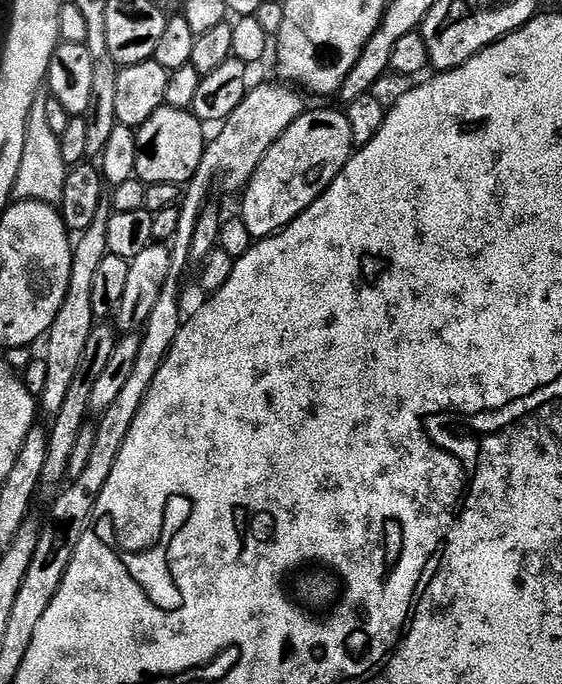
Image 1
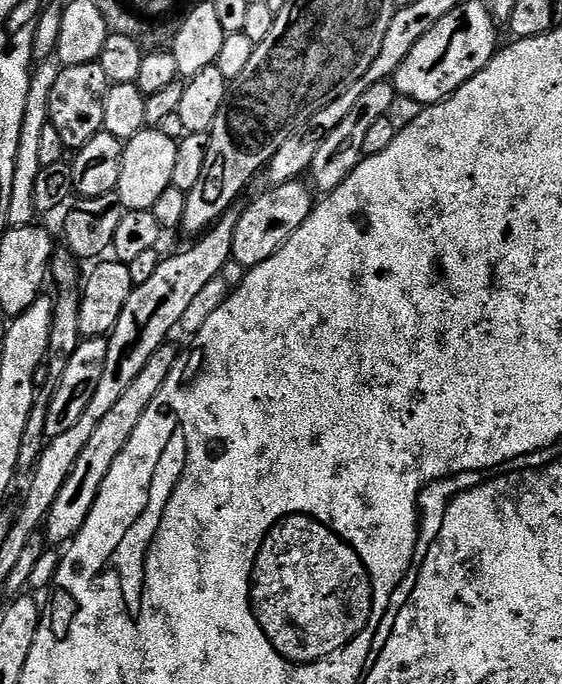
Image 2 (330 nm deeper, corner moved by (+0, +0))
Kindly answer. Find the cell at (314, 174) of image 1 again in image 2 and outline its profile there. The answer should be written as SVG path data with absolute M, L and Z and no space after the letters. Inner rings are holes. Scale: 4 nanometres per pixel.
M291 180L267 189L261 196L256 196L248 205L243 205L238 218L238 230L234 230L232 260L246 269L266 262L282 245L306 222L314 207L314 192L307 183Z

